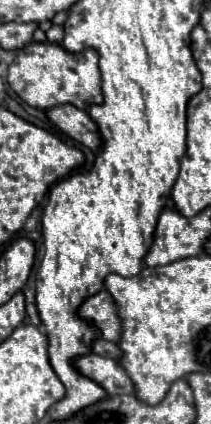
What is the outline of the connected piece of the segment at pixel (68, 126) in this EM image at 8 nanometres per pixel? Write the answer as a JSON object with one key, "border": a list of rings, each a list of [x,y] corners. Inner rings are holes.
{"border":[[[57,105],[53,109],[47,109],[45,113],[63,133],[67,133],[77,143],[89,147],[95,153],[101,149],[97,125],[87,115],[87,111],[81,111],[75,105]]]}

